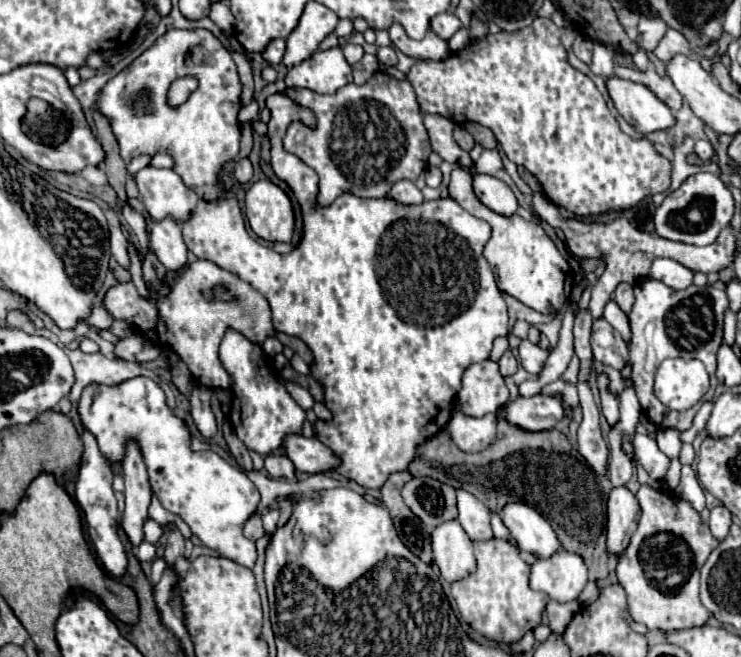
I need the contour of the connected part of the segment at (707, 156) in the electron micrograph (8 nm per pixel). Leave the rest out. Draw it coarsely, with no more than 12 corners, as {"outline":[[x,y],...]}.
{"outline":[[709,140],[695,142],[695,154],[703,162],[711,160],[713,146]]}

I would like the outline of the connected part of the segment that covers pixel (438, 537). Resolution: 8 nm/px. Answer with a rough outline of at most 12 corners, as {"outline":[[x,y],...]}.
{"outline":[[457,520],[431,534],[447,582],[473,574],[473,544]]}

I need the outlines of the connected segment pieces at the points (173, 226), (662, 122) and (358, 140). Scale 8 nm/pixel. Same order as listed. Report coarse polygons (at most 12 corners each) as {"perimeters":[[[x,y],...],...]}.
{"perimeters":[[[173,216],[153,222],[151,248],[167,270],[185,266],[187,246]],[[607,78],[617,112],[641,134],[675,118],[645,84]],[[409,80],[285,90],[317,116],[283,146],[317,204],[417,180],[431,142]]]}

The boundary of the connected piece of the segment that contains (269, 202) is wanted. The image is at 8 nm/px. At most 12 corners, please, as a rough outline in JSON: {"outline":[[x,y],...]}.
{"outline":[[269,180],[245,194],[251,230],[291,242],[293,206]]}

